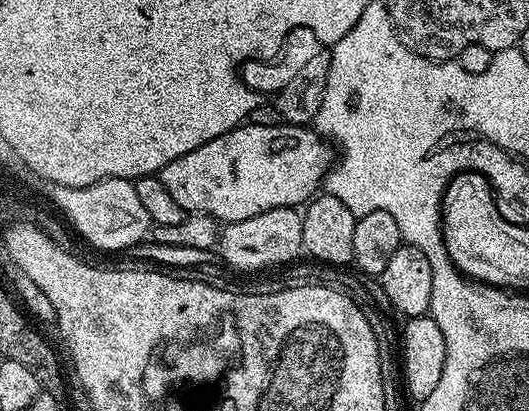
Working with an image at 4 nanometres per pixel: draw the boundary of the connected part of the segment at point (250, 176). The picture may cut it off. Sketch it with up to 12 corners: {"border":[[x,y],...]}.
{"border":[[242,124],[171,160],[163,188],[221,224],[312,199],[330,143]]}

